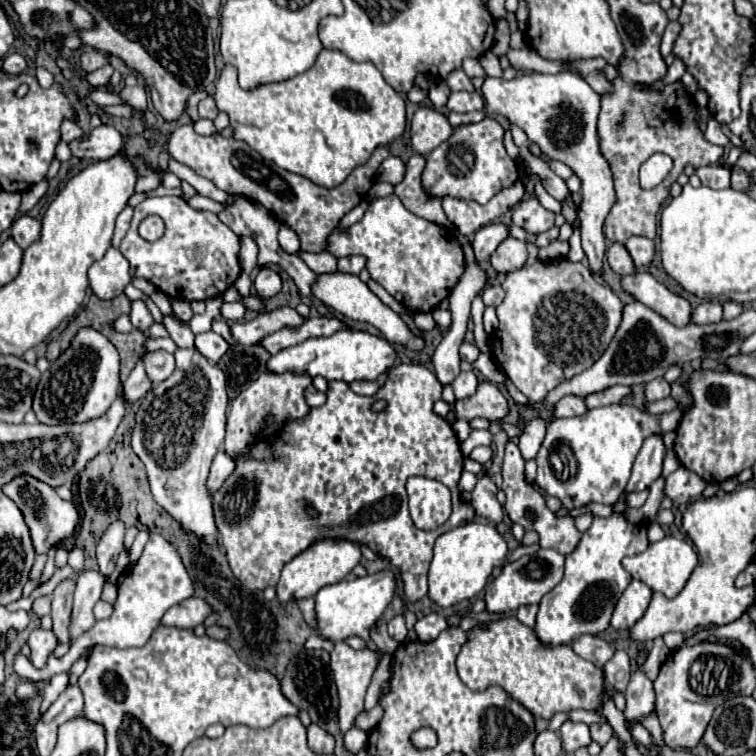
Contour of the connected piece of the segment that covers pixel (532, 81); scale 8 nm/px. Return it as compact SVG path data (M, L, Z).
M528 72L512 80L486 76L482 94L486 100L488 114L506 116L510 124L522 128L526 136L534 144L538 144L540 152L548 160L564 162L580 178L582 200L578 204L578 220L580 220L582 248L588 256L590 268L600 272L606 252L606 238L602 226L604 226L604 218L612 208L612 202L616 200L612 186L612 170L604 154L600 154L600 138L596 130L596 118L600 114L600 96L578 74L572 72L558 72L558 74Z

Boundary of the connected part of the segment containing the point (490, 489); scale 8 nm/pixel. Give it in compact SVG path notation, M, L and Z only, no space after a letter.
M484 474L478 480L476 488L472 490L472 504L474 504L480 518L486 518L486 520L500 524L502 522L502 506L496 500L496 490L498 488L496 488L492 476Z

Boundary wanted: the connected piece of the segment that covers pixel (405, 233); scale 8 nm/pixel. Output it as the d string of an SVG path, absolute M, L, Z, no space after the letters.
M394 194L372 200L364 218L346 232L334 230L328 236L328 250L334 256L364 256L372 280L414 312L436 310L464 274L464 254L456 236L434 222L416 218Z

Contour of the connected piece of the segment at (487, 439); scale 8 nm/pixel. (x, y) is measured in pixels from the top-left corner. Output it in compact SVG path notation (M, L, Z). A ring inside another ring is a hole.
M472 430L472 434L460 444L462 448L462 454L464 456L470 456L470 452L480 446L480 444L490 444L492 442L492 434L488 430Z

